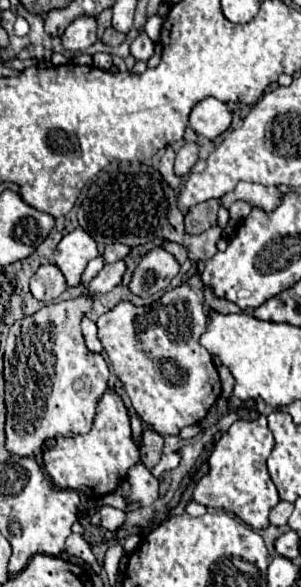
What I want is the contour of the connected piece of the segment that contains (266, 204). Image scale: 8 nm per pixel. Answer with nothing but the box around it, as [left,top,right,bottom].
[221,182,281,212]

